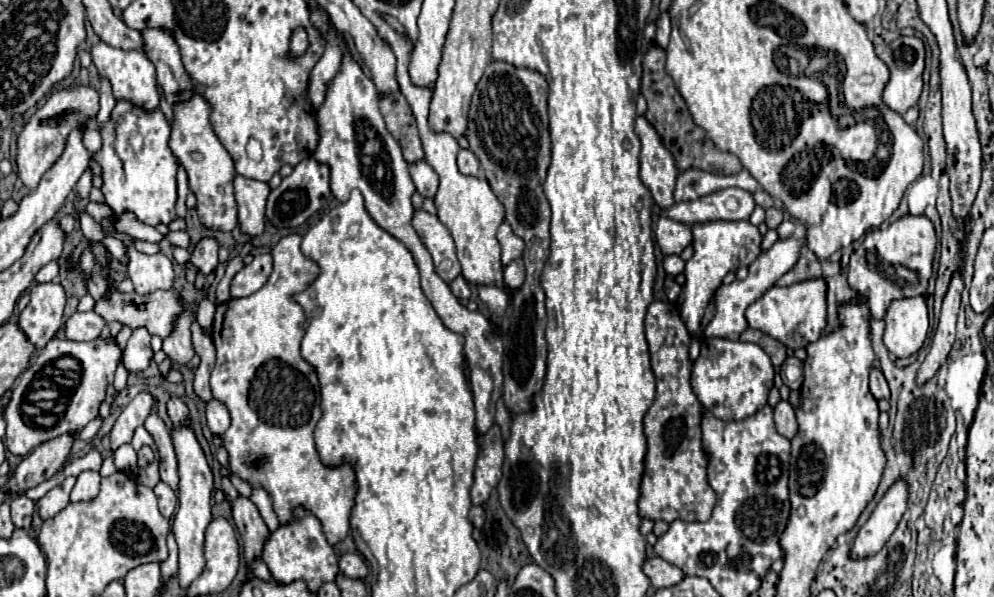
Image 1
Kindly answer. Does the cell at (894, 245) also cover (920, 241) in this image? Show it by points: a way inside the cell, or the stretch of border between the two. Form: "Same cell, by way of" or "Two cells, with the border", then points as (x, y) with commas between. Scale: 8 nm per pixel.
Same cell, by way of (906, 237)

